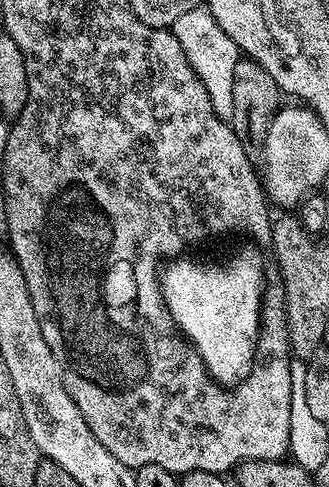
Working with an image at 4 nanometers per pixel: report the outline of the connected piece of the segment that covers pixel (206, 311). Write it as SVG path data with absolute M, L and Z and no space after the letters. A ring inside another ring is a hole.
M242 249L235 257L222 261L219 265L205 265L202 261L189 261L182 255L171 260L170 265L161 270L160 284L166 311L183 337L193 345L200 359L206 364L211 377L223 387L233 387L249 377L256 365L254 352L260 349L260 326L264 304L264 284L262 285L262 257L254 249Z

